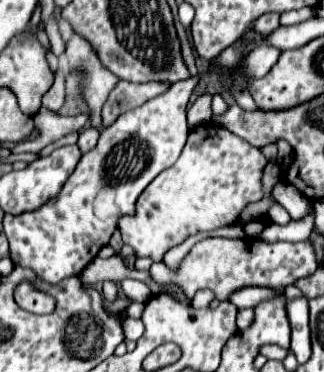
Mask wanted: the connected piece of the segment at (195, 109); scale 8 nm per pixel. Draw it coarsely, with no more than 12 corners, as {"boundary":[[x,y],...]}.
{"boundary":[[204,94],[188,110],[188,128],[210,122],[212,98]]}

